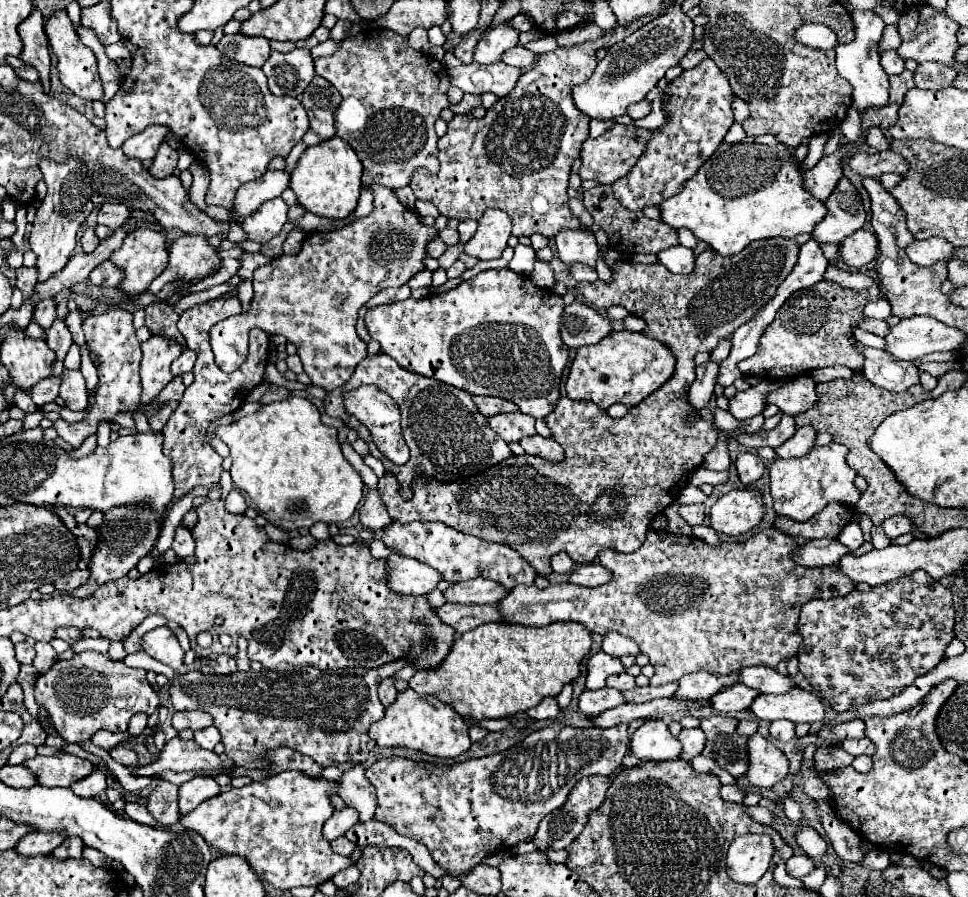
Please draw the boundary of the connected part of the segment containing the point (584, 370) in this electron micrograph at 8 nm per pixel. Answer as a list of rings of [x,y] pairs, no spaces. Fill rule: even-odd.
[[[629,330],[613,332],[599,344],[577,350],[565,390],[569,398],[589,400],[603,410],[619,402],[627,406],[637,406],[641,400],[661,388],[671,378],[673,370],[675,356],[659,340]]]

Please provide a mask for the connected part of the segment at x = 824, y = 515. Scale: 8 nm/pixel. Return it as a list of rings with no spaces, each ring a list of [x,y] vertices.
[[[827,504],[823,512],[815,514],[807,522],[795,522],[785,516],[777,516],[773,526],[789,536],[795,538],[805,538],[805,540],[815,540],[815,538],[837,538],[839,532],[851,522],[853,508],[845,504]]]

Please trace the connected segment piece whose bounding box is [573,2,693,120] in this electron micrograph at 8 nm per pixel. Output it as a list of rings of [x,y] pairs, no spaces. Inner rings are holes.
[[[673,4],[671,10],[653,22],[639,28],[619,44],[607,50],[607,56],[597,64],[593,76],[573,88],[573,100],[581,112],[589,118],[609,120],[625,114],[629,104],[641,102],[665,76],[665,72],[681,62],[687,50],[693,46],[693,22],[681,12],[681,4]]]

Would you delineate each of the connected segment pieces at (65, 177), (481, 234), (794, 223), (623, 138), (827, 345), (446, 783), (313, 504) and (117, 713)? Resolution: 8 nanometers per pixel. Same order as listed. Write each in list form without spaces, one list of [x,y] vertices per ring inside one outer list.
[[[43,158],[41,160],[41,172],[43,180],[49,188],[43,204],[37,208],[33,230],[29,236],[29,246],[37,254],[37,264],[35,268],[39,270],[37,282],[49,280],[55,272],[63,270],[71,258],[71,252],[75,248],[75,236],[79,228],[87,222],[93,204],[91,204],[91,186],[89,186],[89,176],[87,170],[83,168],[81,160],[69,158],[63,164],[57,164],[53,160]]]
[[[487,210],[481,220],[475,236],[465,244],[465,254],[479,260],[501,258],[507,240],[511,236],[511,220],[503,210]]]
[[[771,134],[749,138],[745,144],[721,144],[699,172],[683,184],[681,192],[663,200],[657,208],[661,222],[675,230],[691,230],[721,256],[737,254],[763,238],[812,234],[815,224],[827,214],[825,204],[803,190],[799,162]]]
[[[631,122],[627,126],[615,124],[599,138],[587,138],[581,150],[581,168],[579,168],[581,180],[595,180],[597,184],[613,184],[615,180],[627,176],[627,172],[635,166],[635,160],[639,160],[639,156],[645,152],[647,140],[651,140],[653,132],[657,130],[637,128]]]
[[[821,280],[815,288],[807,288],[803,292],[795,292],[785,304],[779,308],[773,324],[761,336],[757,352],[739,362],[739,370],[743,374],[755,374],[765,380],[781,380],[785,376],[803,376],[817,368],[827,366],[847,366],[853,372],[863,370],[863,354],[851,344],[849,334],[851,328],[863,318],[863,306],[871,300],[877,300],[879,288],[871,286],[867,290],[851,290],[833,282]]]
[[[555,722],[553,726],[547,726],[543,730],[531,732],[523,742],[515,744],[513,748],[509,748],[509,750],[505,750],[501,754],[493,754],[493,756],[485,756],[485,758],[475,758],[475,760],[467,760],[467,762],[461,762],[461,764],[451,764],[451,766],[445,766],[445,764],[421,764],[421,762],[413,762],[413,760],[397,758],[397,756],[391,758],[391,760],[379,760],[379,762],[375,762],[367,770],[367,780],[375,786],[375,794],[377,794],[377,810],[375,810],[373,820],[385,822],[385,824],[393,826],[401,836],[407,836],[407,838],[413,838],[413,840],[421,842],[423,846],[427,846],[427,850],[431,852],[433,860],[439,866],[449,870],[451,876],[459,876],[467,868],[473,868],[475,864],[479,864],[485,856],[499,854],[499,852],[509,850],[511,846],[515,846],[519,842],[533,840],[533,836],[535,836],[543,816],[547,816],[555,808],[561,808],[565,804],[567,794],[571,792],[571,788],[583,776],[591,776],[591,774],[605,774],[605,776],[609,776],[609,774],[615,774],[617,768],[621,766],[621,760],[623,760],[625,752],[627,752],[627,724],[619,724],[619,726],[613,726],[613,728],[571,728],[571,726],[563,726],[563,724]]]
[[[291,396],[289,400],[267,404],[259,412],[239,418],[229,426],[219,426],[215,434],[231,450],[233,484],[251,498],[255,508],[261,510],[273,526],[281,530],[299,530],[303,526],[311,528],[315,522],[339,524],[353,516],[363,496],[363,480],[341,454],[337,430],[321,424],[317,406],[313,406],[307,398]]]
[[[91,650],[75,654],[71,660],[57,660],[49,672],[41,674],[35,682],[35,700],[49,710],[57,734],[67,742],[85,742],[97,730],[125,732],[133,714],[153,714],[159,708],[159,694],[147,684],[143,668],[129,668],[123,662],[111,660],[107,654]]]

